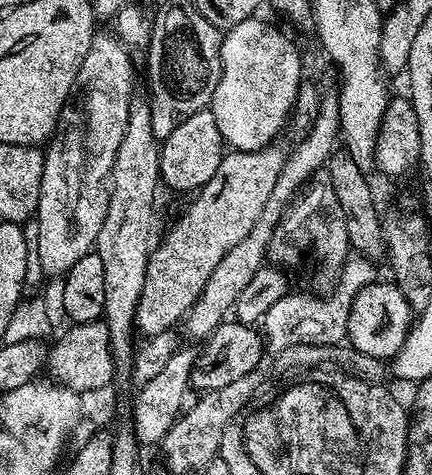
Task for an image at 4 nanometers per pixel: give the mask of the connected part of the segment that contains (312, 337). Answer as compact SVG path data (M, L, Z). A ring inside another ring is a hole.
M357 254L340 265L340 276L337 285L328 294L312 294L290 291L271 310L267 310L263 321L263 340L270 353L276 354L291 346L300 344L335 344L340 345L348 337L347 318L351 314L351 302L355 302L355 294L363 290L363 286L374 283L378 279L378 265L370 259Z

